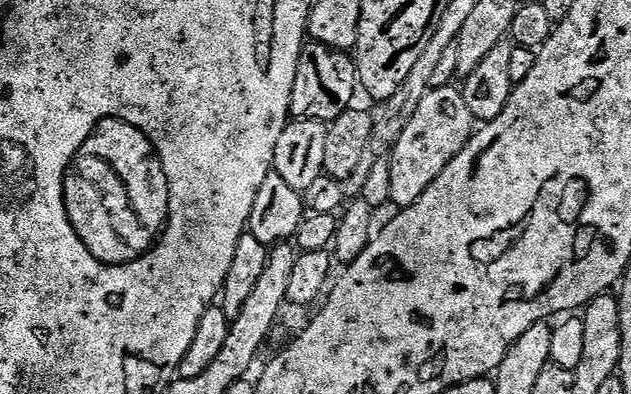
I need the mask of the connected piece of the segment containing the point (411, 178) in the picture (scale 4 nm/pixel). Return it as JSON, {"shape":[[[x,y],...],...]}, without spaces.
{"shape":[[[430,87],[391,151],[390,201],[398,209],[411,207],[441,176],[442,170],[470,147],[475,121],[466,93],[457,88]]]}

